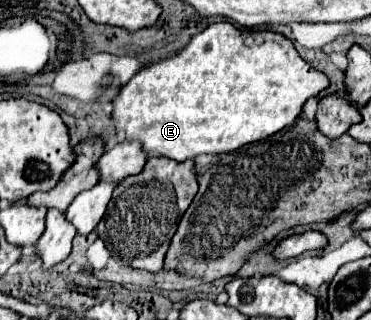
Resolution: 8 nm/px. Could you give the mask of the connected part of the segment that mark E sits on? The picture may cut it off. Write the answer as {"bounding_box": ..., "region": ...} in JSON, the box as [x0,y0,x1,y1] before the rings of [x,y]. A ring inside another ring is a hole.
{"bounding_box":[111,21,329,161],"region":[[[219,21],[219,23],[213,23],[209,25],[203,33],[195,35],[189,45],[179,51],[177,55],[173,57],[167,57],[163,61],[157,61],[157,63],[151,63],[149,67],[143,67],[139,73],[135,73],[131,77],[129,83],[121,85],[117,97],[113,99],[113,113],[111,113],[111,121],[115,125],[117,131],[123,131],[125,133],[125,139],[127,141],[141,141],[143,143],[143,149],[147,155],[161,155],[161,157],[169,157],[169,159],[175,159],[175,161],[185,161],[185,159],[193,159],[201,153],[211,153],[211,155],[217,155],[217,153],[229,153],[229,151],[237,151],[239,147],[247,145],[247,143],[253,143],[253,141],[261,141],[277,131],[281,131],[283,127],[291,125],[295,121],[295,117],[301,113],[303,109],[303,103],[309,99],[309,97],[315,97],[321,89],[325,89],[329,85],[329,79],[313,69],[305,59],[301,59],[301,55],[297,53],[295,45],[291,39],[287,39],[285,35],[281,33],[273,33],[273,31],[243,31],[243,29],[237,29],[235,25],[227,23],[227,21]]]}

